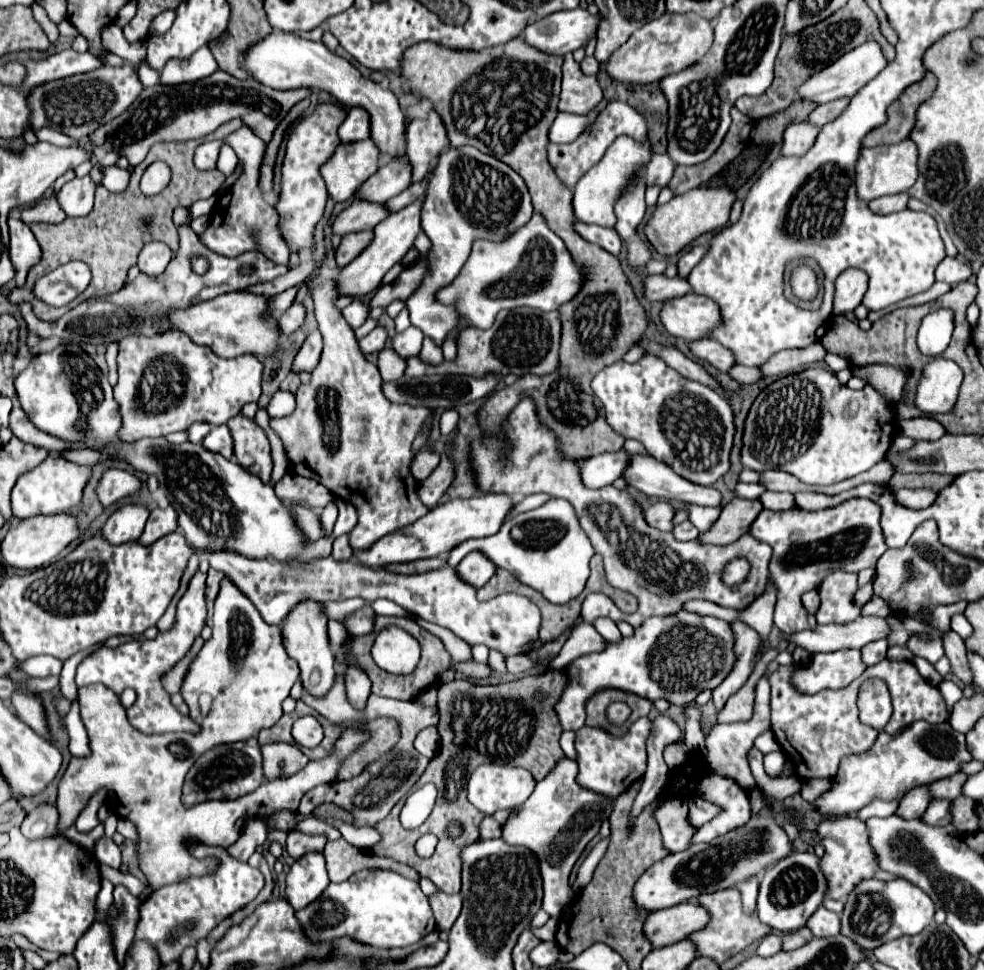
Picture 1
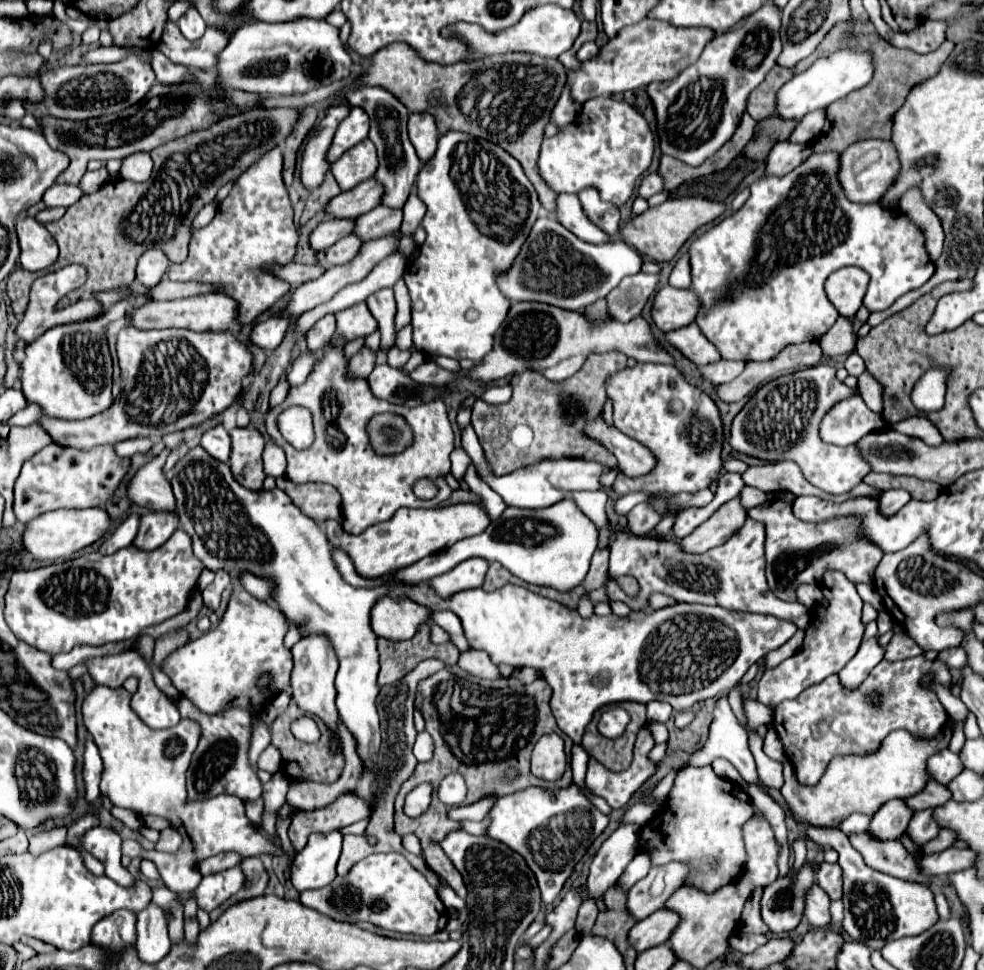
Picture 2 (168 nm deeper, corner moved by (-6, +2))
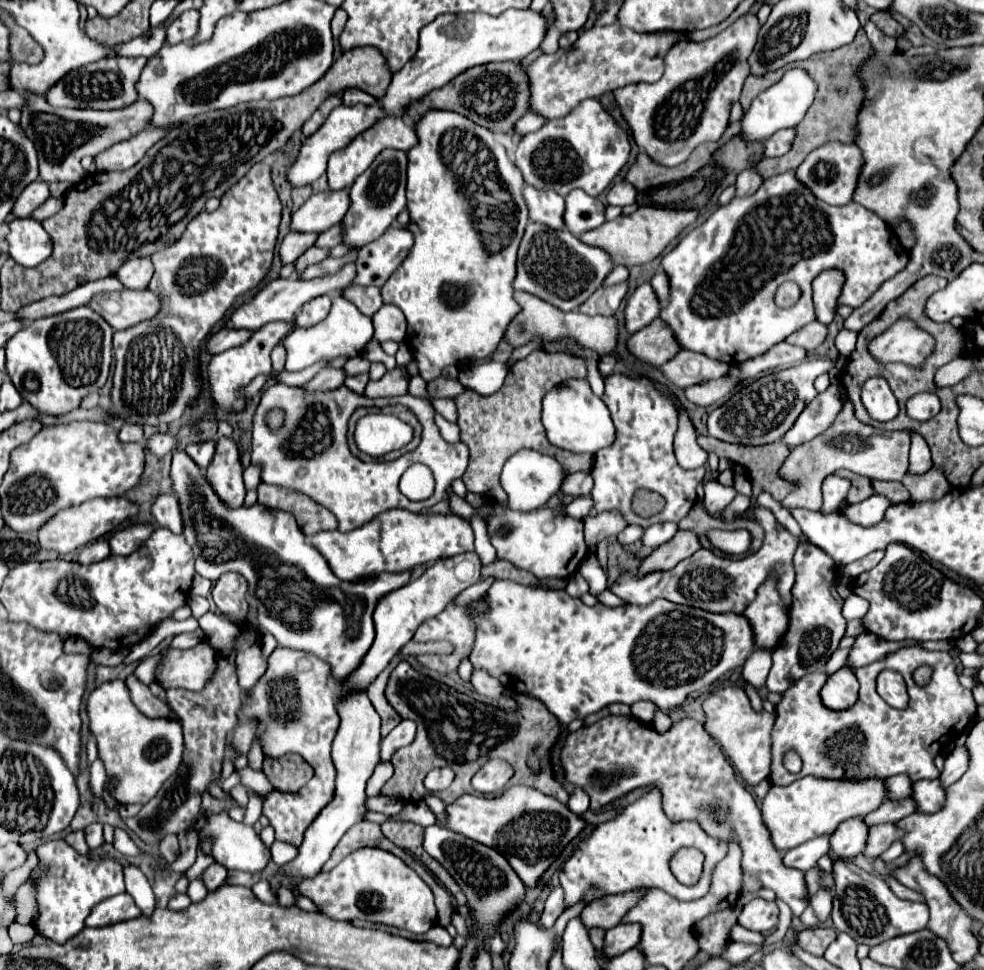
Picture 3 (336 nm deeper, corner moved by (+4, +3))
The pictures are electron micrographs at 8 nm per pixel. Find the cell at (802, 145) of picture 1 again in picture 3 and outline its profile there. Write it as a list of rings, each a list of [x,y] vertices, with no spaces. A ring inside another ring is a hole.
[[[752,166],[748,170],[742,170],[738,174],[738,180],[736,180],[736,196],[750,196],[750,194],[754,194],[762,186],[762,182],[764,182],[764,178],[756,170],[756,166]]]

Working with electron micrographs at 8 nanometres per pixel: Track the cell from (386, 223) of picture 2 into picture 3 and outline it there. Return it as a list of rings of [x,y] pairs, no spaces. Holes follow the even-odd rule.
[[[336,224],[332,228],[328,228],[326,232],[322,232],[316,240],[316,246],[328,246],[328,248],[334,248],[338,244],[342,244],[342,238],[344,238],[344,226],[342,224]]]

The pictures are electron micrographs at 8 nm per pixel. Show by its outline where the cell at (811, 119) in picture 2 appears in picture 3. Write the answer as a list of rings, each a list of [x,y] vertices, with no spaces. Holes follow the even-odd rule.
[[[784,128],[764,142],[764,156],[782,156],[790,150],[796,136],[796,128]]]

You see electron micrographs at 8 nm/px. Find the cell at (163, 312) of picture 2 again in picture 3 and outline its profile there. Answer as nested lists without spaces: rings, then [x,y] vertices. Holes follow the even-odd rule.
[[[122,290],[98,294],[90,302],[90,308],[102,314],[114,330],[126,330],[152,320],[160,312],[162,302],[152,290]]]

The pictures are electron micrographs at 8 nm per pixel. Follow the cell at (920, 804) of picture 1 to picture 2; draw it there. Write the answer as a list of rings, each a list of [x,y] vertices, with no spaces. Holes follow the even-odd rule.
[[[894,799],[890,803],[884,803],[870,819],[870,827],[866,829],[866,833],[872,839],[898,839],[908,821],[910,821],[912,813],[906,807],[906,803],[902,799]]]

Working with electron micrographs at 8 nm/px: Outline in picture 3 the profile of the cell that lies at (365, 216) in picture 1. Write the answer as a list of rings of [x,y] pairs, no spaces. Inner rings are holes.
[[[292,230],[280,244],[280,258],[284,264],[296,262],[310,246],[314,246],[318,232],[296,232]]]

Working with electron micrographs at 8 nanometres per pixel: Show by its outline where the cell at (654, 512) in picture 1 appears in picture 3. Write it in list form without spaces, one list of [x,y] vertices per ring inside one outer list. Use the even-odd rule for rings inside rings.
[[[616,510],[602,512],[598,516],[586,516],[584,518],[584,538],[586,538],[588,548],[594,548],[600,540],[604,540],[608,536],[620,534],[626,526],[628,526],[628,522]]]

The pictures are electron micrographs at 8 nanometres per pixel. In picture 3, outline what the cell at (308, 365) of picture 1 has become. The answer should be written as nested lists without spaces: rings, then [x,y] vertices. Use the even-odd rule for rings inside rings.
[[[322,296],[322,298],[314,298],[312,302],[306,302],[306,306],[302,306],[300,314],[296,316],[296,324],[300,328],[310,328],[316,326],[316,322],[322,322],[330,312],[330,298]]]

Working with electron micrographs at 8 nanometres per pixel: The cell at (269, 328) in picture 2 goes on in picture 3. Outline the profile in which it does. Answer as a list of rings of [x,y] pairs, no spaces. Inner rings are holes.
[[[222,328],[220,332],[212,334],[212,338],[208,340],[208,350],[212,354],[220,354],[224,350],[230,350],[230,348],[236,348],[236,346],[242,346],[246,344],[250,338],[252,338],[252,330],[236,330],[236,328]]]

